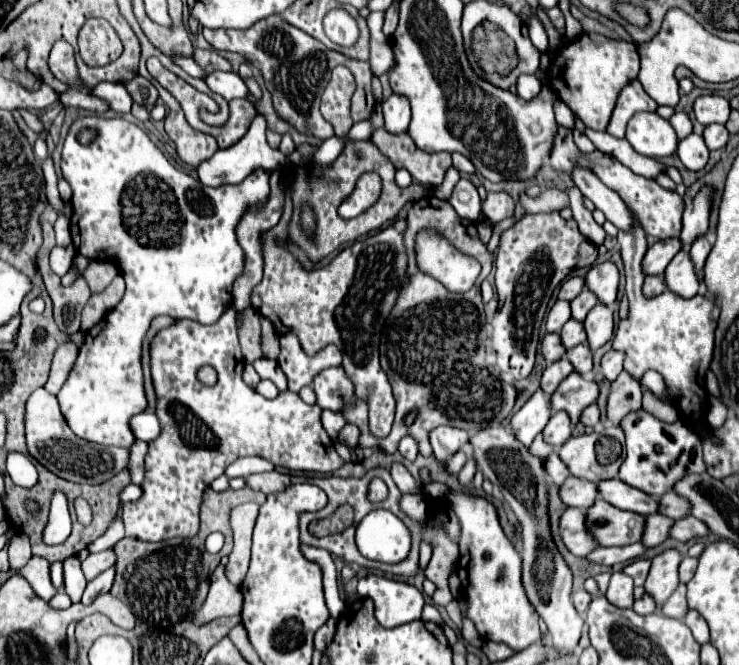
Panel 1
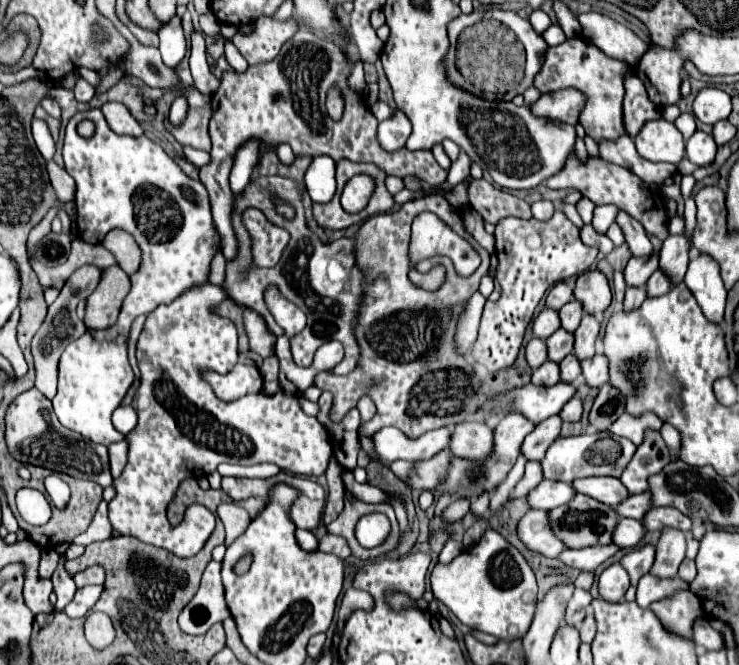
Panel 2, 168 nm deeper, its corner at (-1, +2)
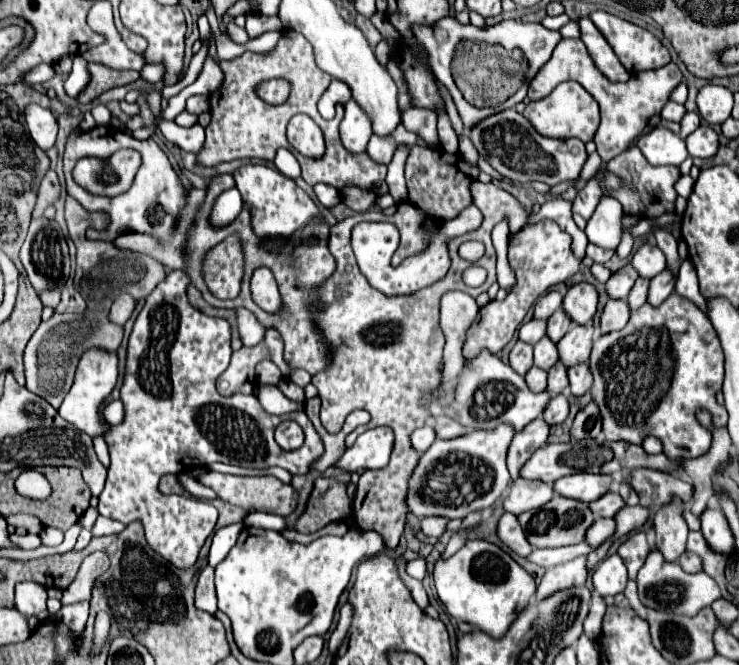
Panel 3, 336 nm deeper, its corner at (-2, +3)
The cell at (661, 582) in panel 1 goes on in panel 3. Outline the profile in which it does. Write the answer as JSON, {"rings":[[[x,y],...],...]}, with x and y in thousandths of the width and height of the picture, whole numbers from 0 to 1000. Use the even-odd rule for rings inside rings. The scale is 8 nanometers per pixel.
{"rings":[[[912,750],[907,759],[893,762],[882,780],[888,798],[888,826],[901,844],[915,844],[928,829],[931,789],[923,780],[923,765],[926,759]]]}

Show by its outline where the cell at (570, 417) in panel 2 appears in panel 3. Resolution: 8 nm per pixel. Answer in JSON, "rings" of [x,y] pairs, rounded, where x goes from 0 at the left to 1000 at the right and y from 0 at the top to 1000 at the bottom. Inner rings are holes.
{"rings":[[[752,594],[752,597],[742,606],[742,612],[739,612],[739,618],[736,618],[736,630],[739,630],[744,639],[752,639],[752,636],[763,636],[766,627],[769,627],[769,621],[771,621],[771,606],[769,606],[769,600],[766,600],[763,594]]]}

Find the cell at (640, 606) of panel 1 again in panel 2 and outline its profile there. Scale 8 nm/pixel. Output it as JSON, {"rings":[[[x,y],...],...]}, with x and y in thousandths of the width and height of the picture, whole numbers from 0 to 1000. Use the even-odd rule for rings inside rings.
{"rings":[[[873,863],[867,866],[865,872],[865,881],[862,881],[862,908],[867,914],[878,914],[878,908],[889,905],[889,902],[897,902],[897,899],[905,899],[922,887],[932,887],[932,875],[922,872],[919,866],[913,869],[889,869],[884,863]]]}

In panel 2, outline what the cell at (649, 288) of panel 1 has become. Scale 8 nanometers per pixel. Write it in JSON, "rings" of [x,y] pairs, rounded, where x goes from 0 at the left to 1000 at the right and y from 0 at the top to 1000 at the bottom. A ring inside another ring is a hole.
{"rings":[[[848,433],[846,436],[846,451],[843,451],[843,466],[859,466],[870,451],[873,451],[873,436],[870,433]]]}

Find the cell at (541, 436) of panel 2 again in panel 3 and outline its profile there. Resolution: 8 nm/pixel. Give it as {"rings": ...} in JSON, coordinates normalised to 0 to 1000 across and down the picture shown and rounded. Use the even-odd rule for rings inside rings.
{"rings":[[[733,627],[723,630],[717,639],[712,639],[706,648],[696,654],[687,675],[687,705],[693,720],[704,717],[701,708],[706,696],[712,696],[712,690],[717,690],[717,684],[742,663],[742,654],[744,654],[744,639]]]}

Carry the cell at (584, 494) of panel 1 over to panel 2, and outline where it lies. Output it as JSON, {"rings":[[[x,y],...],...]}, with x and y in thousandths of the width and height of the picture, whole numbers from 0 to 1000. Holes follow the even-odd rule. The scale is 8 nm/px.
{"rings":[[[735,722],[729,731],[716,737],[713,758],[716,758],[716,764],[743,767],[743,764],[754,764],[754,761],[770,755],[775,746],[778,743],[775,743],[775,731],[773,728]]]}

